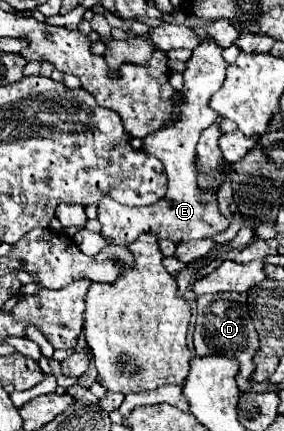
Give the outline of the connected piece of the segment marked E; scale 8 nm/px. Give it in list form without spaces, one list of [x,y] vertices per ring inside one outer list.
[[[201,43],[193,57],[187,61],[185,69],[185,83],[179,91],[181,99],[179,105],[173,105],[173,123],[155,131],[153,135],[143,137],[141,151],[155,155],[169,177],[169,189],[163,199],[149,207],[127,207],[113,199],[99,201],[99,221],[103,225],[101,235],[113,245],[129,245],[141,233],[151,231],[159,235],[159,239],[171,239],[175,243],[183,243],[189,239],[211,239],[215,233],[221,233],[229,227],[229,221],[219,211],[207,211],[205,203],[213,203],[213,195],[203,195],[197,189],[197,169],[195,169],[195,147],[201,137],[201,131],[215,123],[217,113],[209,107],[211,95],[221,87],[225,79],[225,61],[221,51],[215,43]]]

